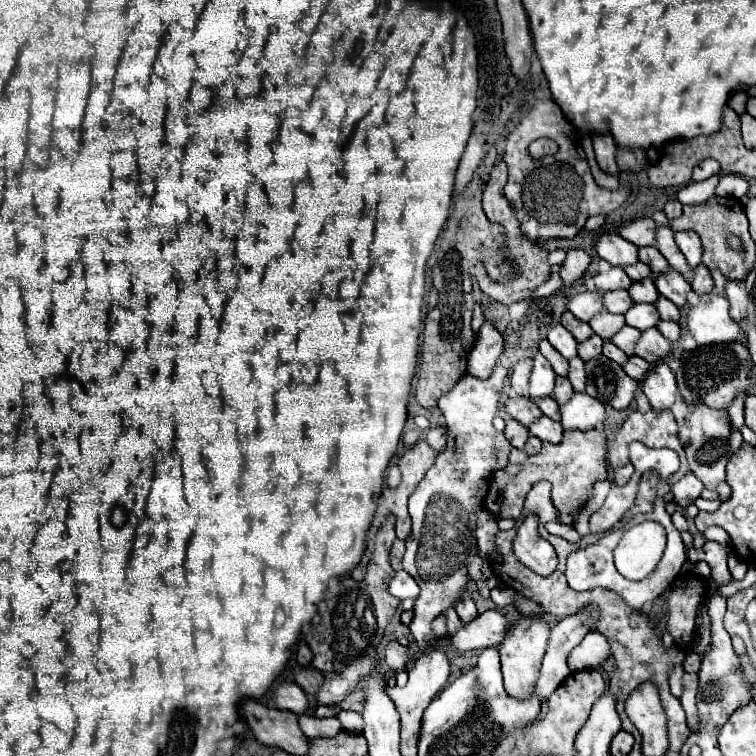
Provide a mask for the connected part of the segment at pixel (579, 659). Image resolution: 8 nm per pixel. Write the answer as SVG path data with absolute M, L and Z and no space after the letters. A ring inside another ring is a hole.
M597 631L587 633L587 637L567 655L569 669L575 671L587 671L587 669L601 669L601 665L609 659L611 645L607 637L603 637Z

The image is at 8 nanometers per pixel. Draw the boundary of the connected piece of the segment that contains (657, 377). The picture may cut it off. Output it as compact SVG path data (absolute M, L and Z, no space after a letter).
M663 361L651 365L651 371L641 381L641 385L643 385L643 393L647 395L647 399L655 411L671 409L671 405L677 399L675 375Z

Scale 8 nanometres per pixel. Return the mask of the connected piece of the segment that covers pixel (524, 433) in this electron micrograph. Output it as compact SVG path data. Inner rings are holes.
M509 419L507 421L507 427L505 427L505 437L507 437L507 441L515 447L515 449L523 449L523 445L525 445L525 441L527 441L527 437L529 437L529 431L523 427L523 425L519 425L515 419Z

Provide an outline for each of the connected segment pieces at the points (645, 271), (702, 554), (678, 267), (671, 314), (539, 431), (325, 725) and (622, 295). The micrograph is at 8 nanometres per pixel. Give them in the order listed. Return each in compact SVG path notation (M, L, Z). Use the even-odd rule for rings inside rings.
M635 263L635 265L629 265L629 267L625 267L625 273L633 279L633 281L643 281L643 279L647 279L647 277L651 277L653 273L651 273L651 269L645 265L645 263Z
M707 541L701 549L691 549L687 555L693 563L697 561L705 561L711 568L711 577L715 581L719 581L721 585L727 585L733 581L729 567L727 567L728 554L725 547L721 543L715 541Z
M657 227L657 249L663 253L663 257L669 261L671 269L675 269L677 273L681 273L687 281L693 281L695 273L693 269L687 265L683 253L679 251L677 243L673 241L673 231L671 227Z
M659 297L659 301L657 301L655 305L657 305L659 313L661 313L661 319L679 323L679 319L681 319L681 311L677 309L677 305L673 305L673 303L671 303L669 299L665 299L665 297Z
M539 417L531 427L529 427L531 435L539 437L541 441L549 441L549 443L559 443L563 439L563 427L559 421L553 421L549 417Z
M301 715L301 717L299 717L299 725L301 725L303 733L305 733L309 739L335 737L337 733L343 731L341 721L339 721L337 717L319 719L319 717L311 717L311 715Z
M617 289L617 291L609 291L603 295L603 301L605 301L605 309L609 313L619 313L619 315L625 315L635 303L633 299L629 297L627 291L623 289Z

